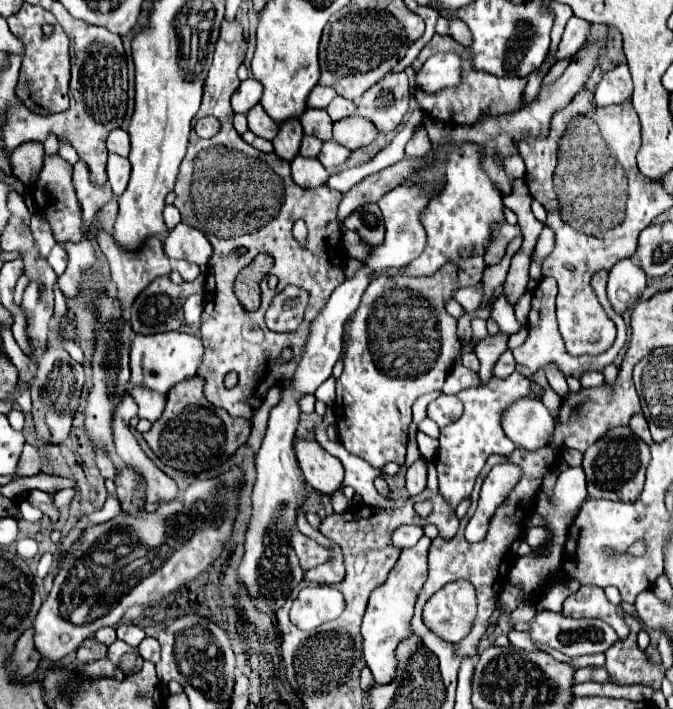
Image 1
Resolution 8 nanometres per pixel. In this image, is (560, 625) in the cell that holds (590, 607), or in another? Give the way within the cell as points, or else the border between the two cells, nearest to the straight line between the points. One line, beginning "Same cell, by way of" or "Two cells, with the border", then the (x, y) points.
Two cells, with the border (561, 612), (563, 615), (579, 619), (602, 619), (613, 627), (619, 636), (619, 640)

